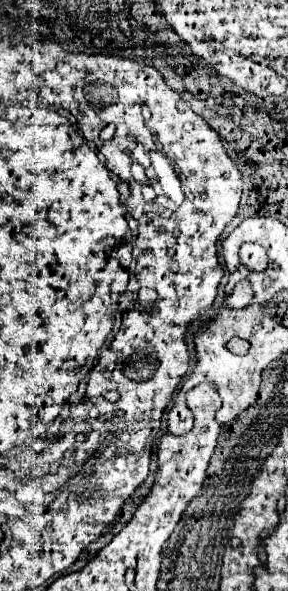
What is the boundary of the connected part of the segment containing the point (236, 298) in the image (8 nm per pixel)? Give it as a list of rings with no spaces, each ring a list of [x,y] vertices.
[[[241,280],[235,286],[233,294],[227,298],[227,304],[229,304],[229,308],[245,308],[245,306],[249,306],[249,300],[253,300],[253,290],[251,290],[249,282]]]

